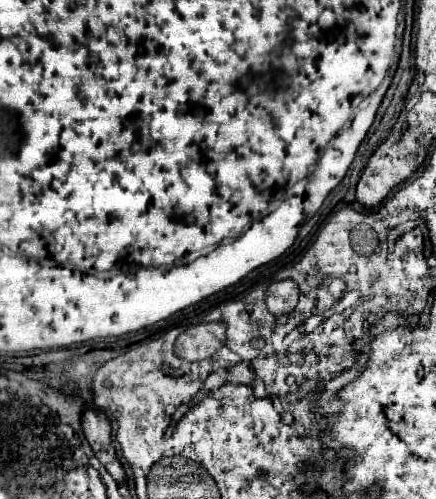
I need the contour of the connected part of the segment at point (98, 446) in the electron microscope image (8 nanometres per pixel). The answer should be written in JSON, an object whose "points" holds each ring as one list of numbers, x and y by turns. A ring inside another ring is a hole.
{"points":[[86,409,82,413,82,431,84,431,84,437,88,439,90,447,94,449,94,455,100,459,100,463,104,463,108,473,118,483,124,483,126,471,124,471,120,459,116,457,116,449,112,445,112,425,110,425,108,417,98,409]]}

